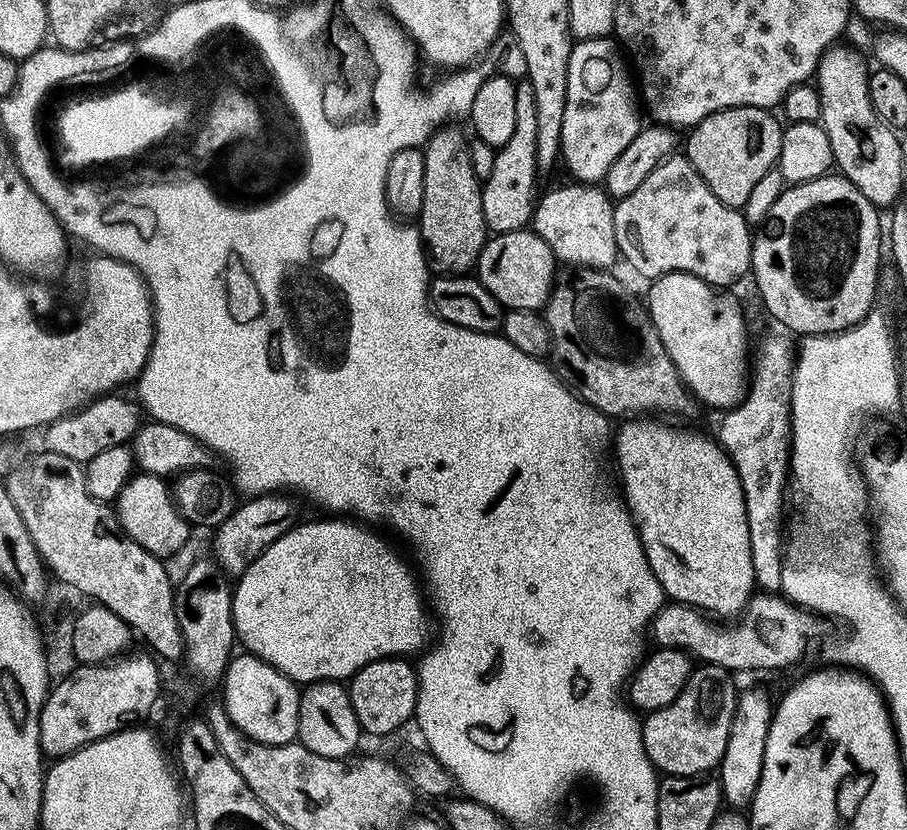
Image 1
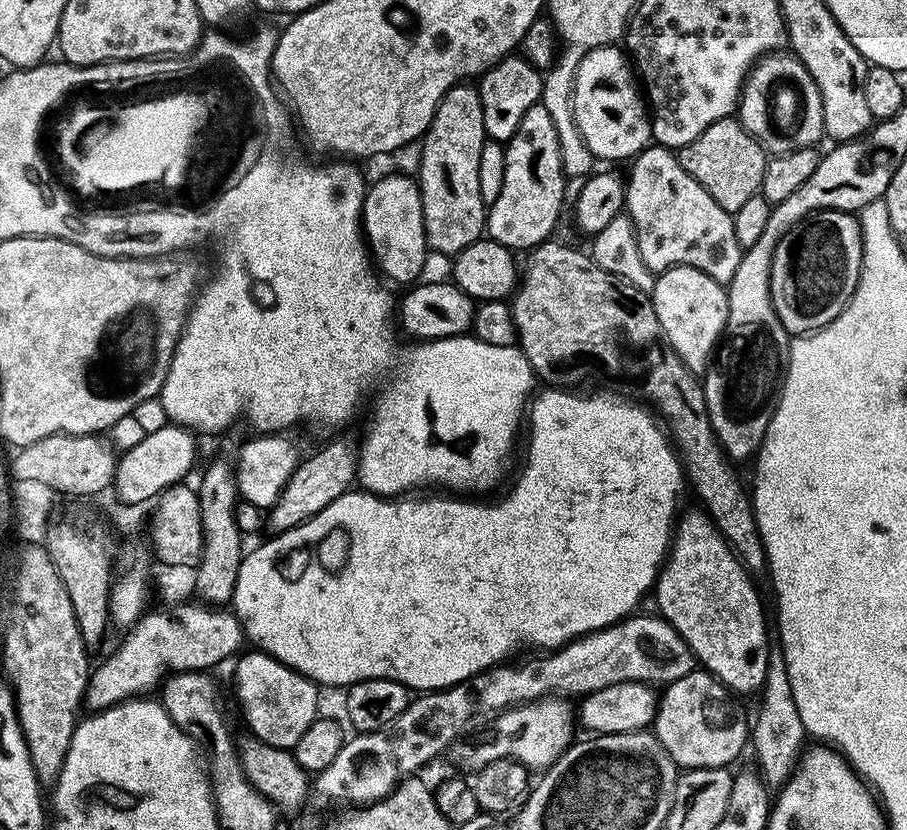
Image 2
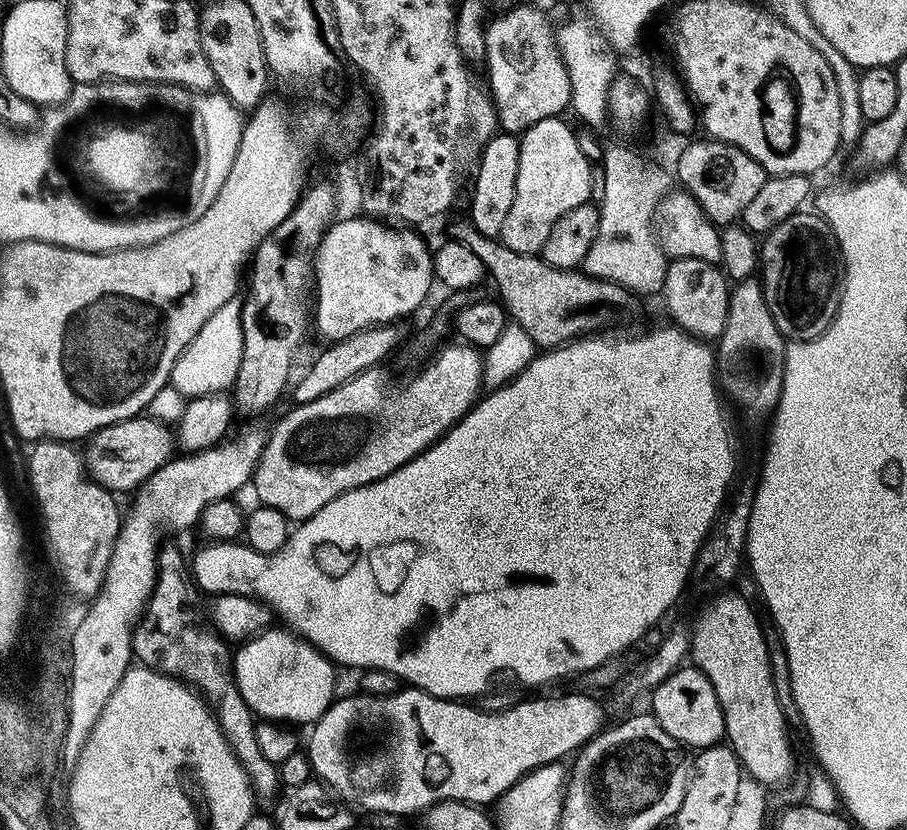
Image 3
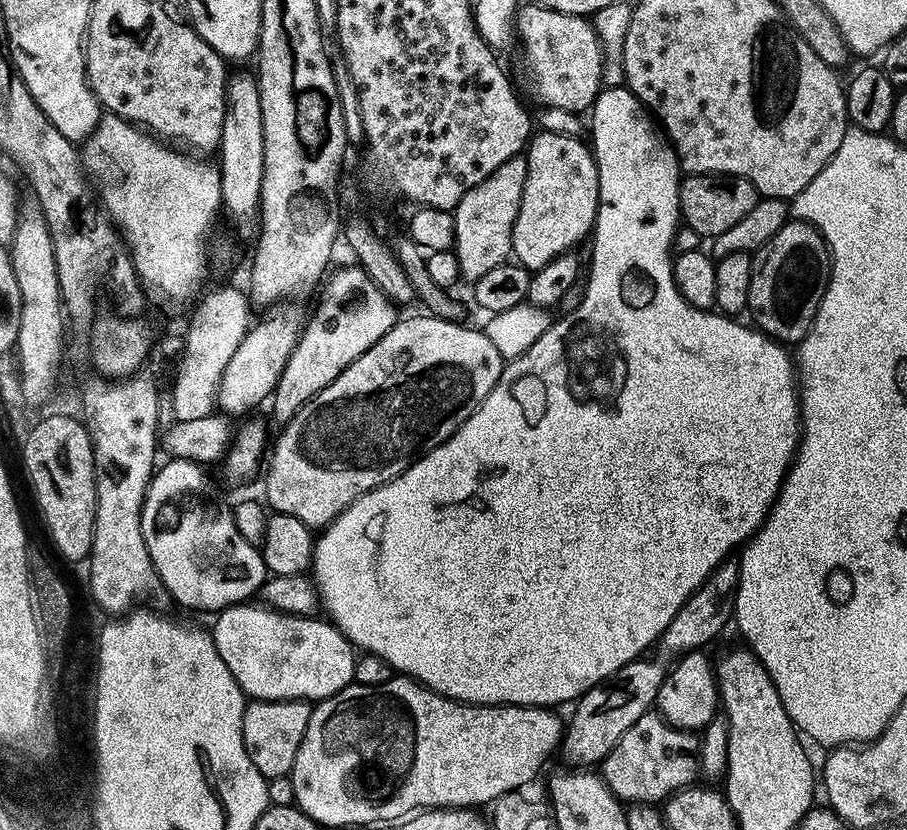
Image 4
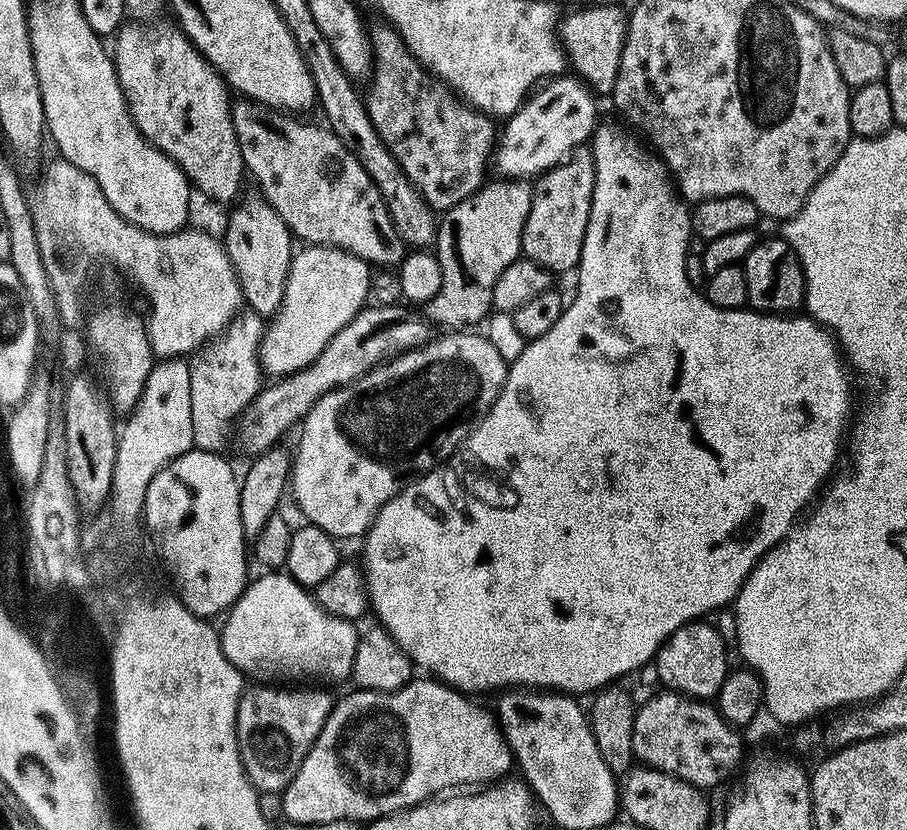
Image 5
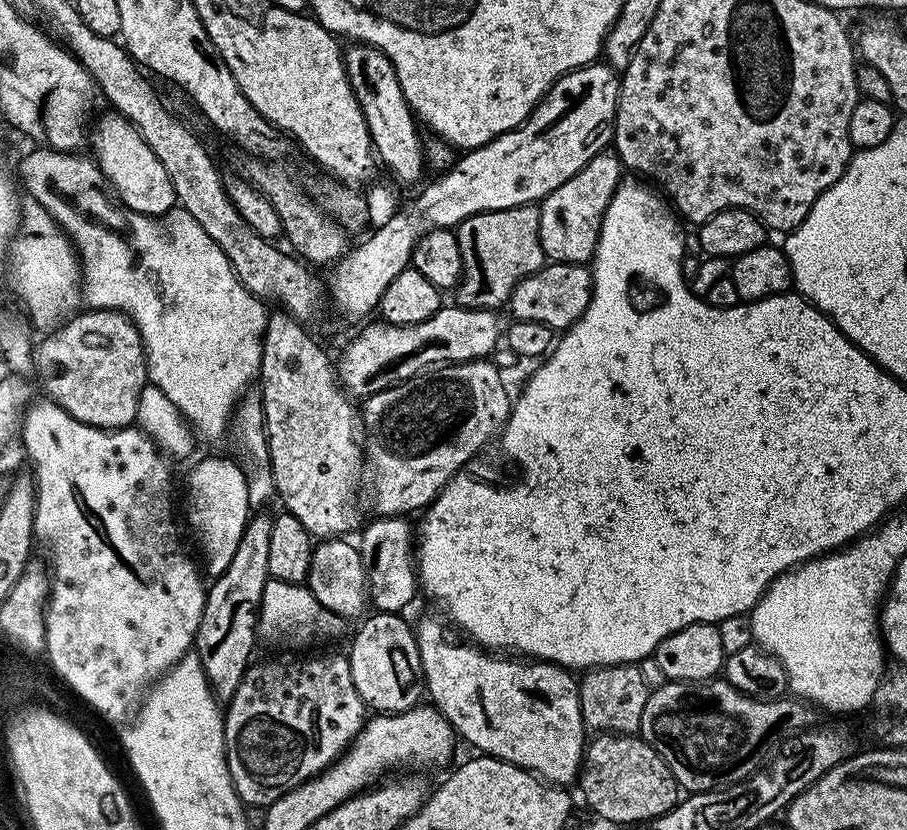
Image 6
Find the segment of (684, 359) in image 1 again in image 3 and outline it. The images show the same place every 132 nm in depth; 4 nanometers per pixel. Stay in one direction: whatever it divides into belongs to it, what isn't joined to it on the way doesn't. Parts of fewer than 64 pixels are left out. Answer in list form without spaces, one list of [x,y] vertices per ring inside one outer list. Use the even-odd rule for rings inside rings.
[[[694,257],[673,259],[665,274],[662,299],[668,307],[668,316],[673,325],[689,336],[705,342],[715,341],[726,326],[730,280],[715,263]]]

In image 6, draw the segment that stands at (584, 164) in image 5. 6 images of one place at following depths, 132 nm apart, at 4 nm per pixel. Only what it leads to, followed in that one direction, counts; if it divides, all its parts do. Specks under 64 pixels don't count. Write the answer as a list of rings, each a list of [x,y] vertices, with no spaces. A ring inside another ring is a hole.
[[[605,150],[599,152],[574,178],[570,178],[558,186],[550,195],[545,197],[539,205],[540,209],[540,241],[545,257],[558,264],[587,265],[596,254],[596,243],[600,237],[600,223],[606,214],[606,206],[610,206],[610,198],[614,198],[614,190],[622,179],[622,165],[615,151]]]

